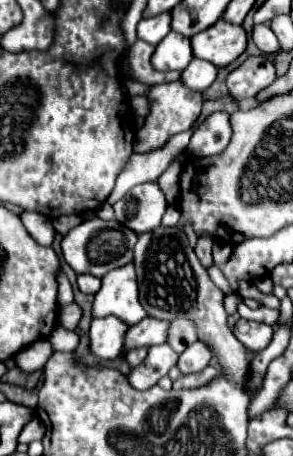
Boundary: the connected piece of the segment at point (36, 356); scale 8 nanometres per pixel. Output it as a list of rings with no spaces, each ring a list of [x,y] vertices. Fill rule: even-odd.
[[[40,340],[34,342],[32,346],[28,346],[26,350],[22,350],[20,354],[16,354],[16,366],[24,372],[24,374],[32,374],[36,370],[44,370],[48,358],[54,354],[52,344],[48,344],[48,340]]]

